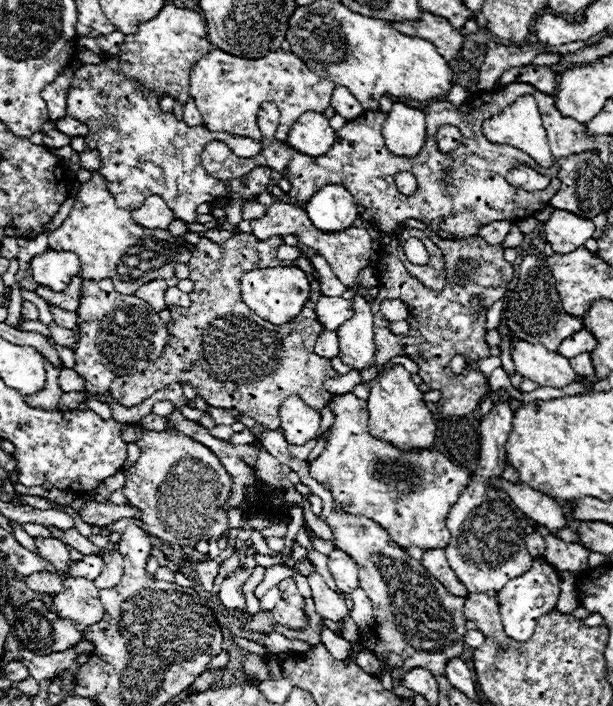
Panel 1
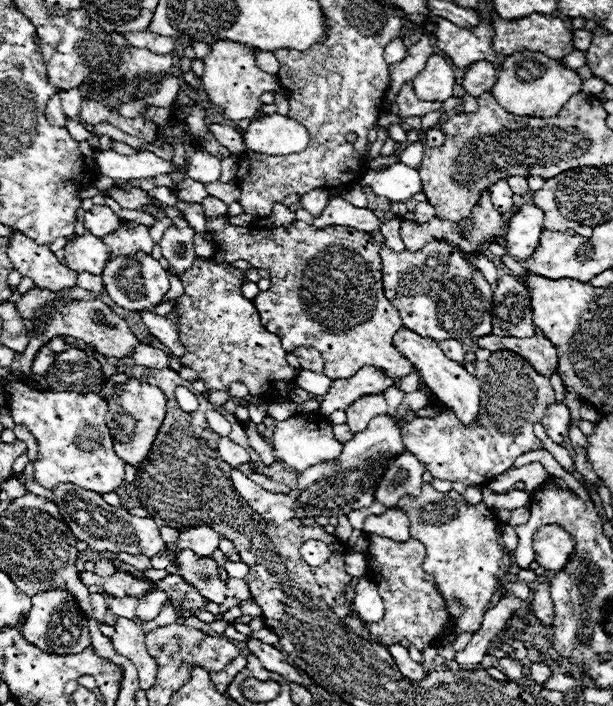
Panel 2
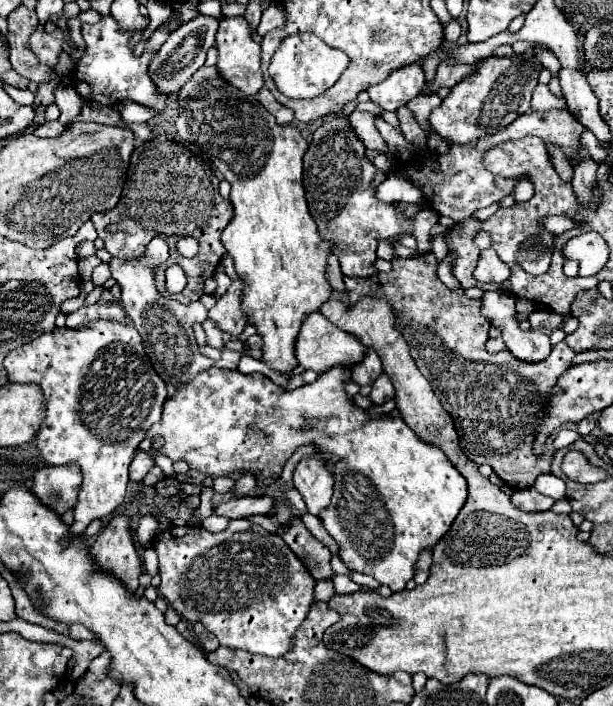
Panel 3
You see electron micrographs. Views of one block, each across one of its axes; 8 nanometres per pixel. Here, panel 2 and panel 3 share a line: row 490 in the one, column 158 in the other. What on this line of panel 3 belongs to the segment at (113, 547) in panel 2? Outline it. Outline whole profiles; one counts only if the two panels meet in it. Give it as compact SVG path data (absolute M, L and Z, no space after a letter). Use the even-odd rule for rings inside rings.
M198 15L194 20L186 22L178 30L174 30L168 40L162 44L160 52L150 62L150 78L158 86L158 92L164 96L178 94L180 88L192 78L192 74L204 66L206 52L214 46L214 36L219 27L219 20L212 16Z

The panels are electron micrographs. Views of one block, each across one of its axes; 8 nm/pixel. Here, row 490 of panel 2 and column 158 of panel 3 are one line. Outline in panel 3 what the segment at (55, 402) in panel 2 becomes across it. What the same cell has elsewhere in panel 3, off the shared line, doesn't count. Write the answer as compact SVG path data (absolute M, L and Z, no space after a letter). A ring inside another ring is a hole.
M104 16L98 24L84 24L82 36L86 42L86 52L74 68L74 86L78 94L88 102L116 104L122 100L134 100L162 114L168 106L168 98L164 94L158 94L154 82L148 76L148 66L154 54L144 52L140 58L136 58L132 48L128 48L132 34L134 32L120 32L118 24L114 24L110 16Z

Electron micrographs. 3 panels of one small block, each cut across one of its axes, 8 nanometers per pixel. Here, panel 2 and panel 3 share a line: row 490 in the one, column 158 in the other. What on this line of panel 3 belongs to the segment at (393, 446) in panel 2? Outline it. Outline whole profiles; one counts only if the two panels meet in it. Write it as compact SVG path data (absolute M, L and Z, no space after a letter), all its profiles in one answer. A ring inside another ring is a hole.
M154 238L146 252L140 258L112 258L108 262L112 278L122 288L122 306L126 316L134 322L136 330L142 336L144 350L158 372L158 376L164 382L172 382L176 388L182 386L182 382L188 382L196 374L200 374L206 368L218 367L227 370L236 370L242 356L241 353L229 350L229 364L218 364L198 352L198 344L192 332L194 322L204 322L208 318L208 310L202 302L192 304L180 304L176 300L170 300L162 296L156 290L156 268L168 260L168 244L164 238Z

